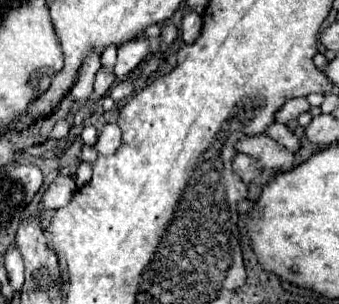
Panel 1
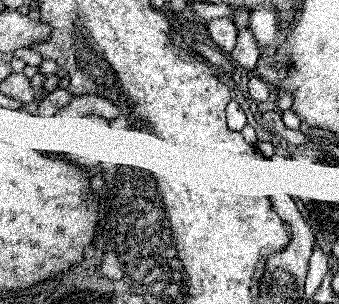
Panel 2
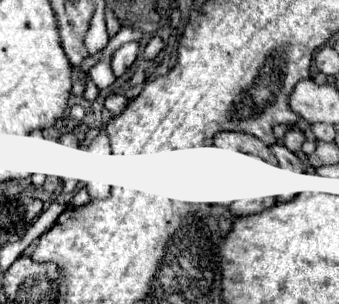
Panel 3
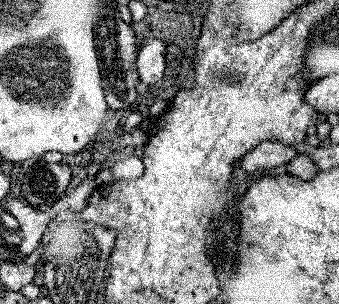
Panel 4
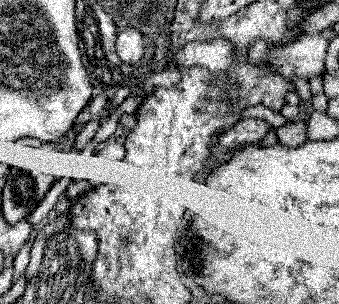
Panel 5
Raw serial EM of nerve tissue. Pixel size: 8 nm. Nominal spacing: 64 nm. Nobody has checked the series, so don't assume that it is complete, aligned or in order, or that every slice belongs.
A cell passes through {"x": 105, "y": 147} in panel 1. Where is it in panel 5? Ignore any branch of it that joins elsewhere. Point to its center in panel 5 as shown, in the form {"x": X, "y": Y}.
{"x": 114, "y": 152}

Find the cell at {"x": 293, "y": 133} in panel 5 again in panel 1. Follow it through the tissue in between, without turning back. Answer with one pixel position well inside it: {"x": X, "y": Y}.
{"x": 247, "y": 168}

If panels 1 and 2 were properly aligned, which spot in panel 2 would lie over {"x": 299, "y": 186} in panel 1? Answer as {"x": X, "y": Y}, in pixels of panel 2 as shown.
{"x": 40, "y": 175}

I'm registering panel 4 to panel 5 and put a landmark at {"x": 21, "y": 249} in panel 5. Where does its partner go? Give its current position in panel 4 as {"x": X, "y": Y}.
{"x": 45, "y": 226}

